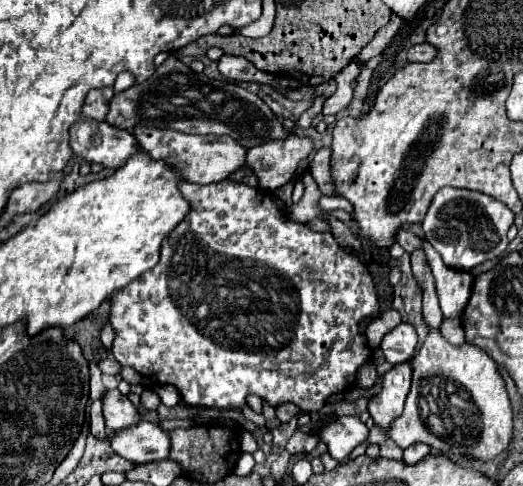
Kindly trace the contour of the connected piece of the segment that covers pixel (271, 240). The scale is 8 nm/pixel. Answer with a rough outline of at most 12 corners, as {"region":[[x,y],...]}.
{"region":[[262,190],[112,294],[112,354],[184,402],[320,410],[370,360],[366,266]]}

